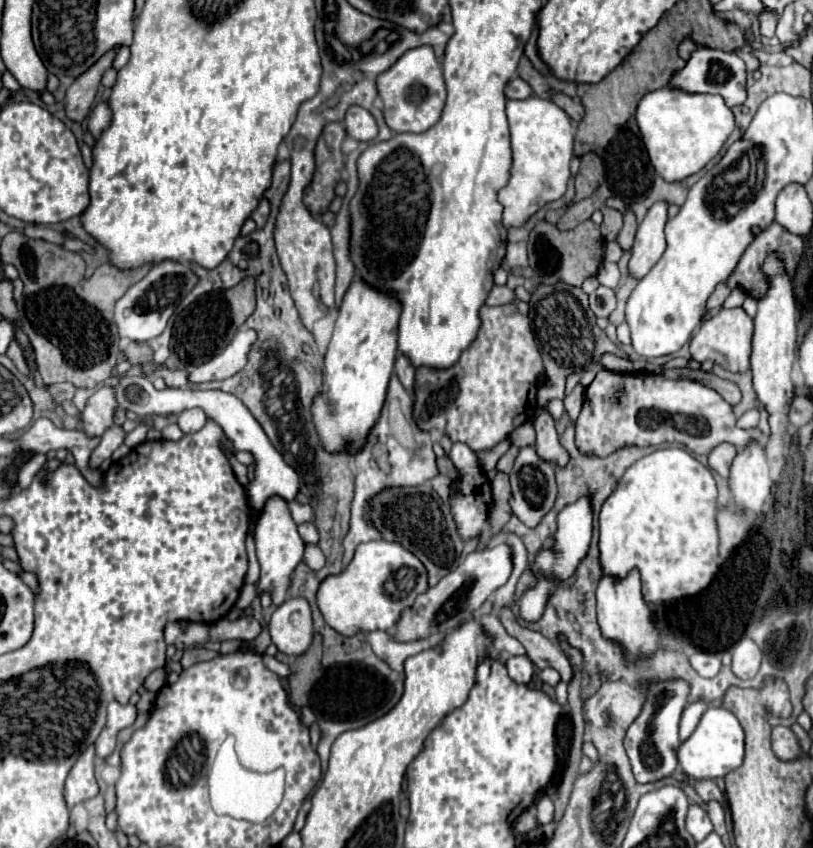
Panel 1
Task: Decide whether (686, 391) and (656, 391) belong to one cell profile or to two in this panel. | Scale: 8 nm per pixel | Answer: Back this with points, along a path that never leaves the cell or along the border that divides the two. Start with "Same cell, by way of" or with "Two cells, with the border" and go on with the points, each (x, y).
Same cell, by way of (672, 394)

